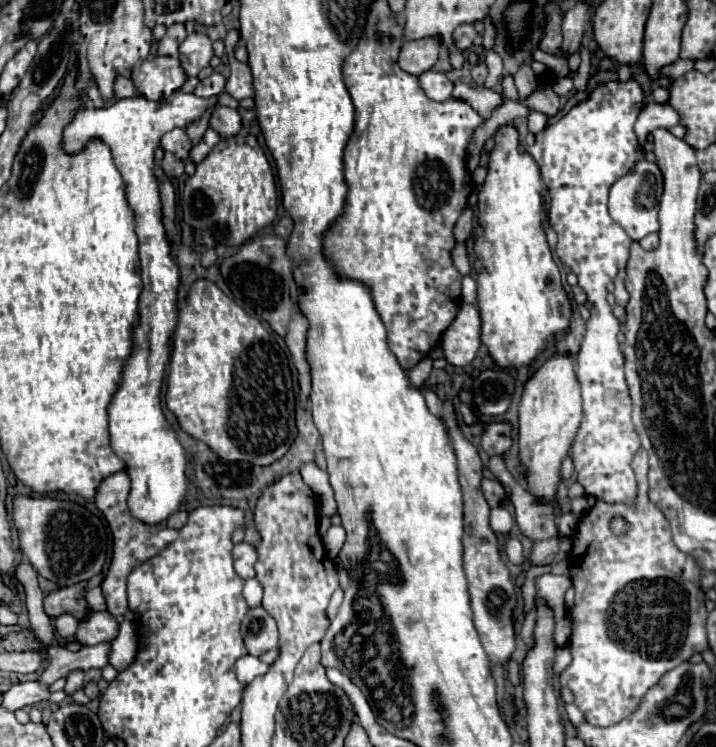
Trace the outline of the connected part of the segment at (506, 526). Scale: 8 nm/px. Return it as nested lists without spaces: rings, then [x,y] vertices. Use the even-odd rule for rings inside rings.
[[[493,508],[491,510],[491,524],[493,524],[495,532],[507,534],[513,526],[513,516],[505,508]]]

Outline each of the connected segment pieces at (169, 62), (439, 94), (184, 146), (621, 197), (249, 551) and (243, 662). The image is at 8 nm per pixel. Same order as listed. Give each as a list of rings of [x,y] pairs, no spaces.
[[[155,56],[137,64],[131,72],[137,94],[147,100],[165,100],[185,82],[185,72],[177,58]]]
[[[427,70],[419,74],[419,86],[431,100],[439,100],[439,102],[447,100],[453,90],[453,82],[449,82],[445,74],[435,72],[435,70]]]
[[[175,128],[175,130],[167,132],[161,140],[161,148],[167,152],[173,152],[181,160],[187,160],[191,146],[193,146],[193,142],[187,138],[183,128]]]
[[[645,158],[637,160],[635,166],[611,186],[609,214],[635,242],[639,242],[643,236],[659,230],[657,210],[659,210],[661,192],[663,192],[663,180],[661,180],[661,172],[659,172],[657,164],[651,164]]]
[[[239,542],[233,548],[233,560],[235,560],[235,570],[241,578],[255,578],[255,562],[257,562],[257,548],[247,544],[247,542]]]
[[[247,654],[247,656],[243,656],[243,658],[237,660],[237,664],[235,664],[235,674],[237,674],[237,678],[239,678],[243,684],[249,684],[255,676],[265,674],[265,672],[269,670],[269,666],[271,666],[271,664],[267,664],[267,662],[263,662],[263,660]]]

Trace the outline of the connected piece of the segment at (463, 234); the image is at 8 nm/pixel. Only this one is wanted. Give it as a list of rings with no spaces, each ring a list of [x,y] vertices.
[[[467,206],[465,210],[463,210],[463,214],[459,216],[459,220],[457,220],[457,224],[455,224],[455,238],[457,238],[457,242],[465,242],[469,236],[471,236],[471,232],[473,232],[473,206]]]

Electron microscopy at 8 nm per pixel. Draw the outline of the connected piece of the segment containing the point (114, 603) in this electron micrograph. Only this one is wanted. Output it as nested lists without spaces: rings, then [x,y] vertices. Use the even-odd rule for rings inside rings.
[[[117,472],[113,476],[107,476],[99,484],[97,498],[95,498],[95,504],[103,512],[103,516],[107,518],[111,534],[113,534],[113,560],[111,560],[107,576],[101,584],[101,590],[103,590],[105,602],[107,602],[107,612],[111,616],[127,614],[127,602],[125,602],[125,580],[127,580],[127,576],[137,566],[151,560],[161,550],[165,550],[169,544],[173,544],[177,540],[177,534],[179,534],[177,530],[171,530],[167,526],[149,526],[149,524],[135,520],[127,510],[127,494],[129,494],[129,476],[125,472]]]

